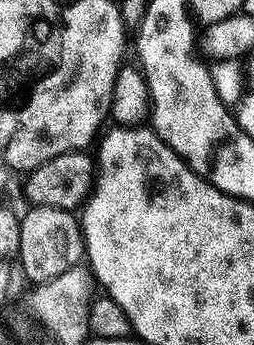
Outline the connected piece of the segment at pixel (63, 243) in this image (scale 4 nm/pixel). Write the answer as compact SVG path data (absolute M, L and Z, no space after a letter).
M32 206L28 210L22 212L19 221L17 260L32 279L30 282L38 285L76 266L84 258L85 242L80 220L70 210L42 206Z

